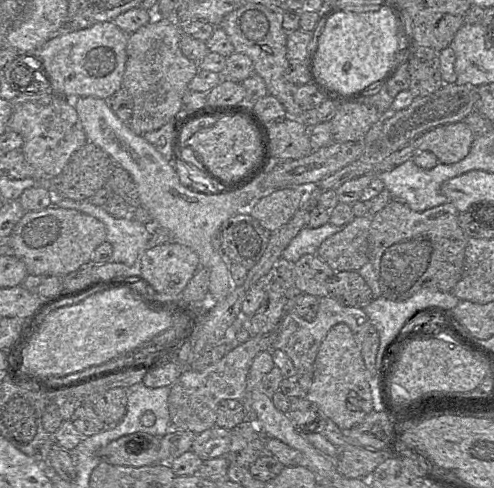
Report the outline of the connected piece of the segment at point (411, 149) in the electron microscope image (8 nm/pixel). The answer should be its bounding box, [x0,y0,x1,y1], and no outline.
[373,121,475,175]

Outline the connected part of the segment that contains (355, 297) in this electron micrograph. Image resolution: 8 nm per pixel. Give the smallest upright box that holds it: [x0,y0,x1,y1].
[329,272,373,309]

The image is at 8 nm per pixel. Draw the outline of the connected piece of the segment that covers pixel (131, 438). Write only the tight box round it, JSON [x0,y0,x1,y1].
[97,432,160,467]

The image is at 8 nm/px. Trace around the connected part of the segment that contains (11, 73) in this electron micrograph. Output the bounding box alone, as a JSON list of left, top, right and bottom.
[2,51,50,94]

